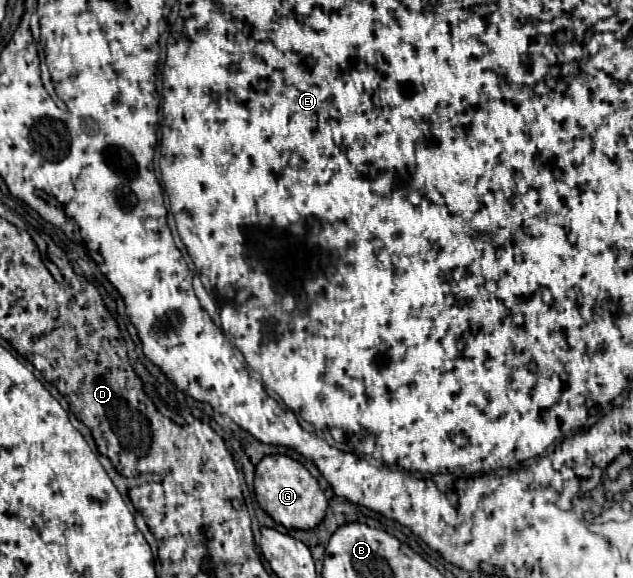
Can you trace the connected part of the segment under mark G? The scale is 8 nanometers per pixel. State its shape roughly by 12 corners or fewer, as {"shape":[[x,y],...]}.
{"shape":[[289,455],[255,467],[259,507],[287,529],[327,511],[317,479]]}

